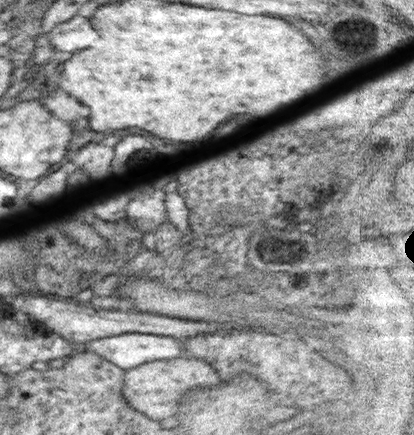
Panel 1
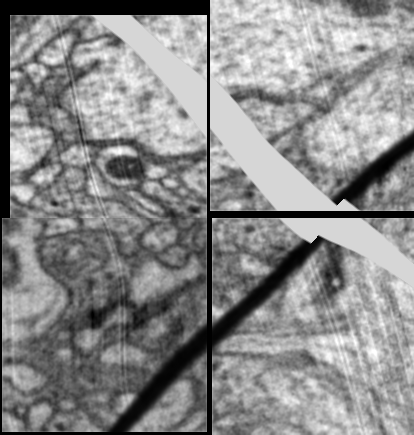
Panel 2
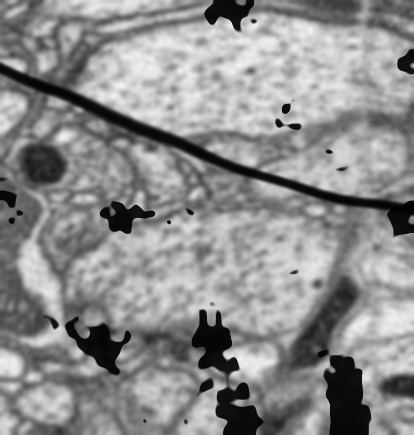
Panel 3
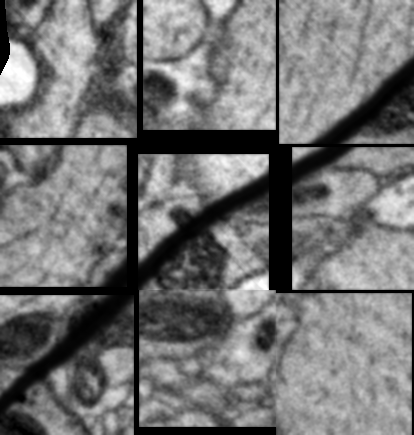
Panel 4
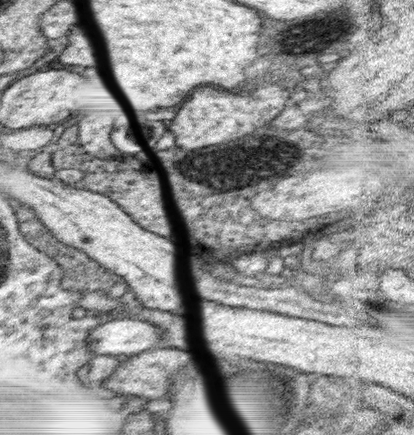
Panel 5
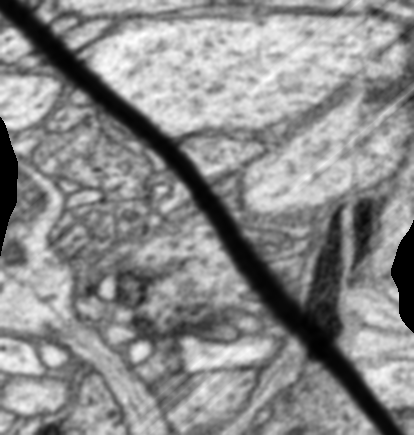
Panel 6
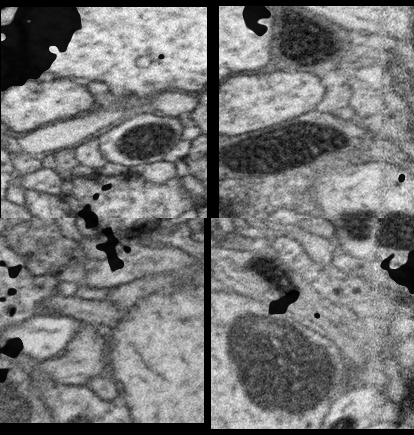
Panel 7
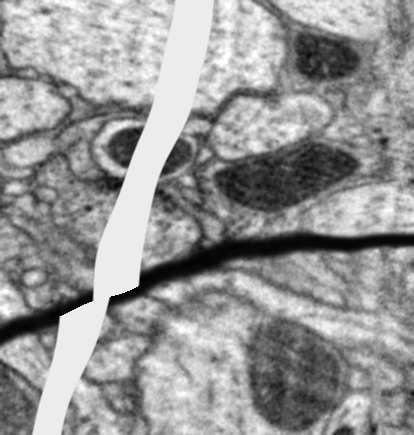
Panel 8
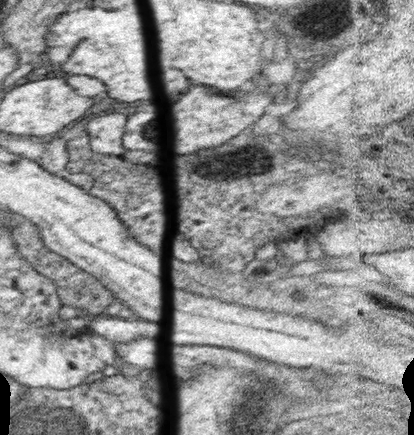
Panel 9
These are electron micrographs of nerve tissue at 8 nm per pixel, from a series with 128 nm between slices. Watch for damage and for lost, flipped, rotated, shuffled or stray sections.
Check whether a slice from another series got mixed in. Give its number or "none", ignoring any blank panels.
4

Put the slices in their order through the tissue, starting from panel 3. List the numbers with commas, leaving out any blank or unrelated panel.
3, 6, 2, 1, 9, 5, 8, 7

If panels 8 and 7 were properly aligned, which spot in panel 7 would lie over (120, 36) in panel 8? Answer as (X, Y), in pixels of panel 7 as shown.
(145, 39)

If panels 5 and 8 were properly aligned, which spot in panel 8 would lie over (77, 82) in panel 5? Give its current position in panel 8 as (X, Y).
(37, 95)

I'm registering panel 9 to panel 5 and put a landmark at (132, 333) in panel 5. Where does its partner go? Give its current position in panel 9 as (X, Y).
(135, 340)

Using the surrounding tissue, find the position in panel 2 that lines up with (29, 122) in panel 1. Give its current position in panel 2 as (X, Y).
(24, 131)

